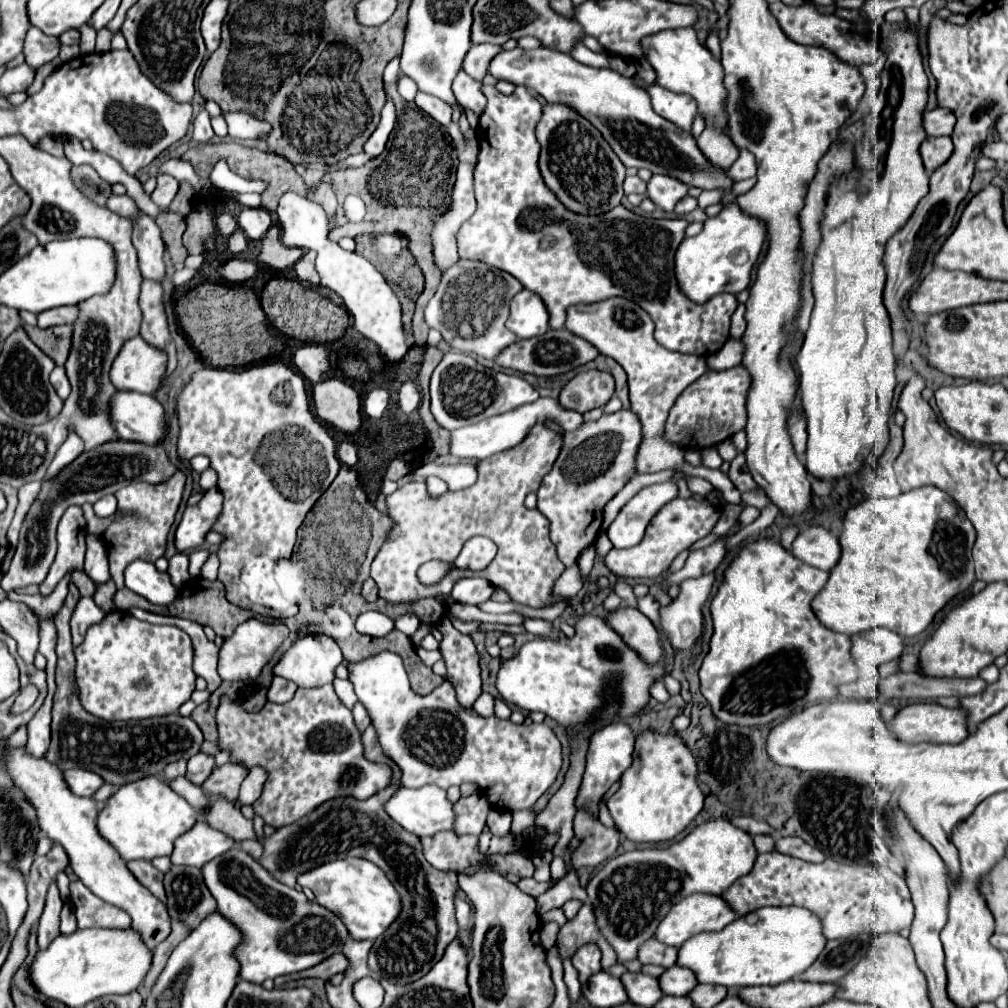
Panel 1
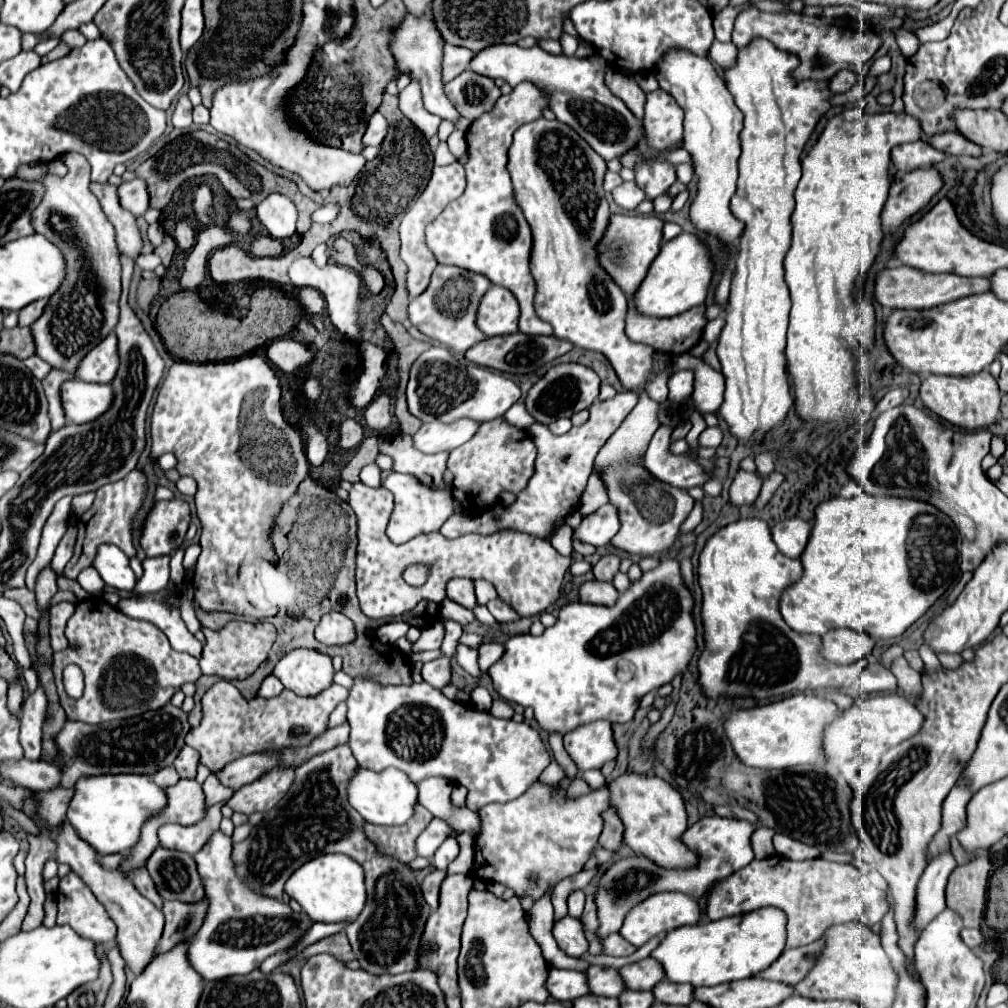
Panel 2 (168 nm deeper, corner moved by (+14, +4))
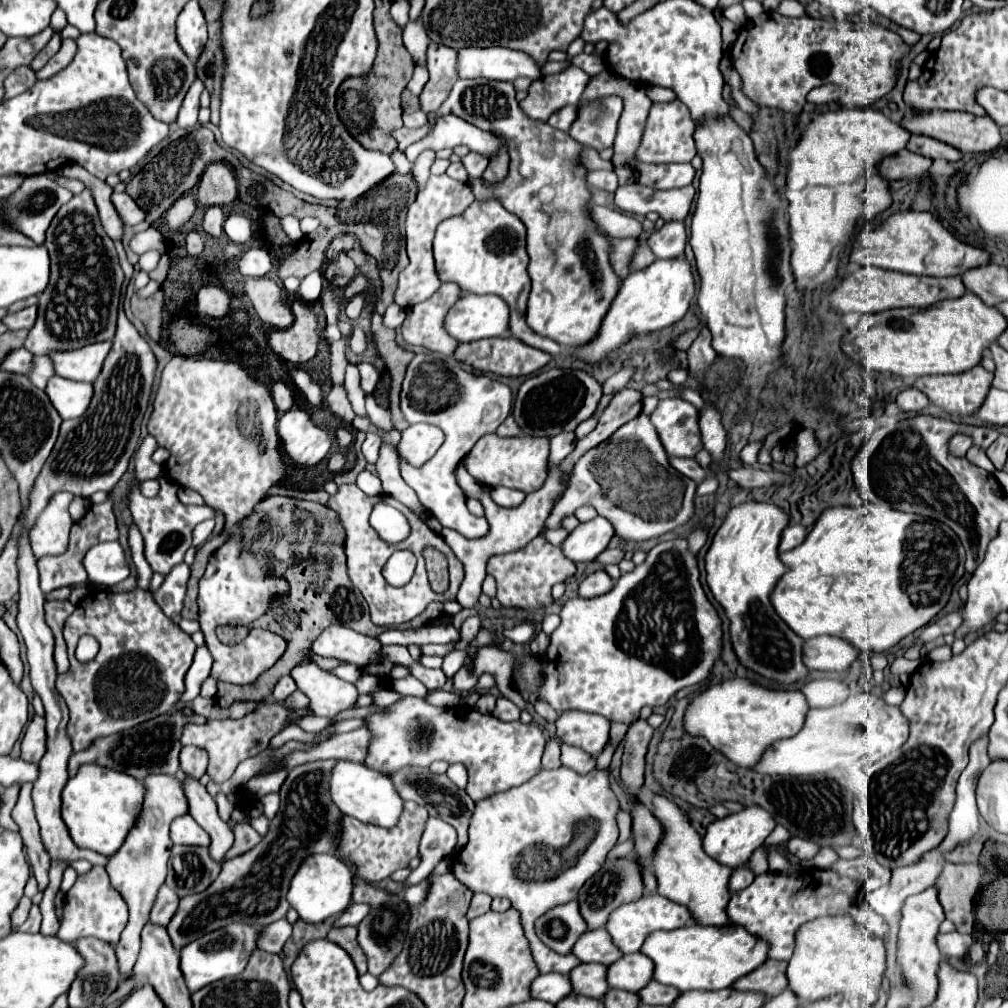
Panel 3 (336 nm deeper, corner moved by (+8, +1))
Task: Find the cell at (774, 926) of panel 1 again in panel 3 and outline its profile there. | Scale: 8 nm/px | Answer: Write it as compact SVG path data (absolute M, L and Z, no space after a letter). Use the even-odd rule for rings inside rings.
M685 925L673 931L653 931L647 935L641 953L653 963L653 981L671 985L675 989L725 989L739 977L751 973L767 961L767 943L751 937L741 925L727 927L703 927Z

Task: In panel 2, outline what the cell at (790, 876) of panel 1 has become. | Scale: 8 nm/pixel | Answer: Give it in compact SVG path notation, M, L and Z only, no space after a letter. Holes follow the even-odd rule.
M769 856L753 860L749 866L731 874L729 878L715 882L707 892L707 918L721 920L743 912L757 910L761 906L777 906L787 914L787 946L797 948L811 944L825 936L835 924L863 922L873 926L889 912L885 892L875 888L853 864L831 862L825 858L813 858L795 862L783 856Z

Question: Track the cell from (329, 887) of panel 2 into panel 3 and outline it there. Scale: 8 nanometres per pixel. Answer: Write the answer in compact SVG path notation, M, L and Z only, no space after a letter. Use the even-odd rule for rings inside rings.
M315 853L301 861L299 871L291 879L287 901L299 913L299 919L307 923L319 923L319 921L325 921L327 917L333 917L345 911L351 905L351 893L353 893L351 869L335 855Z

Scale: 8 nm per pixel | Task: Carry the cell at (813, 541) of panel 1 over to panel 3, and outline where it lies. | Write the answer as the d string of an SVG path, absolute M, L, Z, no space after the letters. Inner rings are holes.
M789 525L783 535L781 535L781 543L779 543L779 551L789 551L795 549L797 545L803 543L803 539L807 537L807 529L803 525Z

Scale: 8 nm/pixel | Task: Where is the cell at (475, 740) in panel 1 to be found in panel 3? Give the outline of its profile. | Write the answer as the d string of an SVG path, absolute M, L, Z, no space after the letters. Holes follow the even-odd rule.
M403 697L387 713L369 715L367 729L373 733L373 741L365 765L389 775L405 765L429 767L439 759L463 763L469 773L467 793L475 803L493 793L523 785L541 771L545 737L537 725L523 725L521 721L505 723L467 707L433 707L425 699Z

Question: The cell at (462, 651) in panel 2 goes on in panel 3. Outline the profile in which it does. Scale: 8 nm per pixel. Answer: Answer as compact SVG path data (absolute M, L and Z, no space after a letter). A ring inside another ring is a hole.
M451 651L451 653L445 655L445 659L443 659L443 667L441 667L441 669L443 669L443 673L445 673L447 679L451 679L451 677L461 669L465 657L467 657L465 651Z

